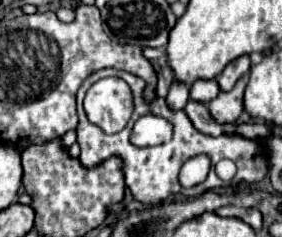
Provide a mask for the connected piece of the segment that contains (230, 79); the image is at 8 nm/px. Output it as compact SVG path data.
M249 55L237 57L237 59L235 59L235 61L231 61L231 63L221 71L221 75L217 77L219 87L221 87L223 91L231 91L231 89L233 89L233 85L237 83L237 79L239 79L241 75L245 75L245 73L249 71L249 67L251 67Z

